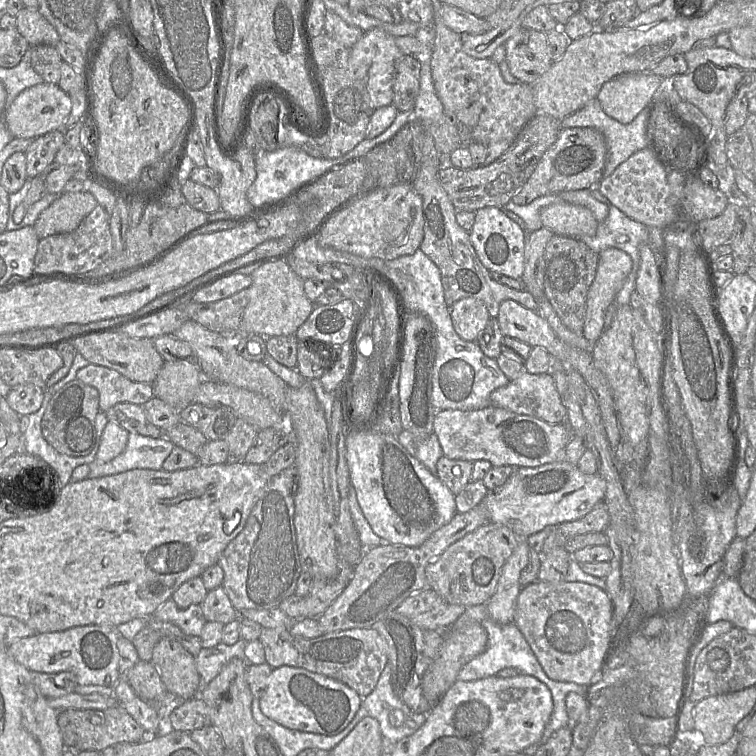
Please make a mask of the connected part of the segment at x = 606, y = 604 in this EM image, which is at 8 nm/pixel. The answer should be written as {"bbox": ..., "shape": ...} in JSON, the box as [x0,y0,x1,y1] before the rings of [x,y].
{"bbox":[513,581,614,686],"shape":[[[535,581],[521,587],[513,622],[553,680],[589,686],[607,662],[614,631],[612,602],[599,587],[584,582]]]}

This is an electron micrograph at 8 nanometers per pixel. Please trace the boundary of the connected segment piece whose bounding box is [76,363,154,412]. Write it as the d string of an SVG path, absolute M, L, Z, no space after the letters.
M95 364L80 369L76 379L98 391L102 412L122 402L142 406L154 396L152 384L131 381L115 370Z

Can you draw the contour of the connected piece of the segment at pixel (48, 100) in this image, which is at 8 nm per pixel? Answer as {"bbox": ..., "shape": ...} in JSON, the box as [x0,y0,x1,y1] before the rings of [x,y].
{"bbox":[2,82,71,138],"shape":[[[44,82],[20,92],[5,109],[2,120],[13,138],[37,138],[57,130],[66,121],[71,109],[69,95],[58,84]]]}

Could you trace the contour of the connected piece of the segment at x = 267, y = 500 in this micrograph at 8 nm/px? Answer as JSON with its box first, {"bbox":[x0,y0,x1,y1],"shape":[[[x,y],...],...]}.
{"bbox":[218,467,302,613],"shape":[[[288,467],[269,479],[256,501],[243,530],[222,552],[218,565],[224,571],[222,586],[239,613],[246,609],[278,608],[287,597],[295,594],[302,572],[294,527],[294,496],[298,471]]]}

